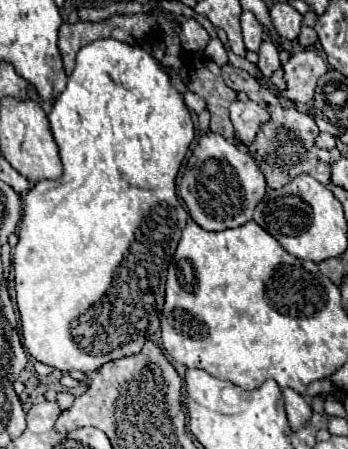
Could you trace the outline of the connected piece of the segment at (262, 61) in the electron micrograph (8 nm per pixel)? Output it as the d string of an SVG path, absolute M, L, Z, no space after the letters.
M265 39L263 45L261 45L261 49L259 49L257 67L259 67L259 71L263 73L265 79L269 79L275 73L275 69L279 67L279 53L277 53L275 45L269 39Z

